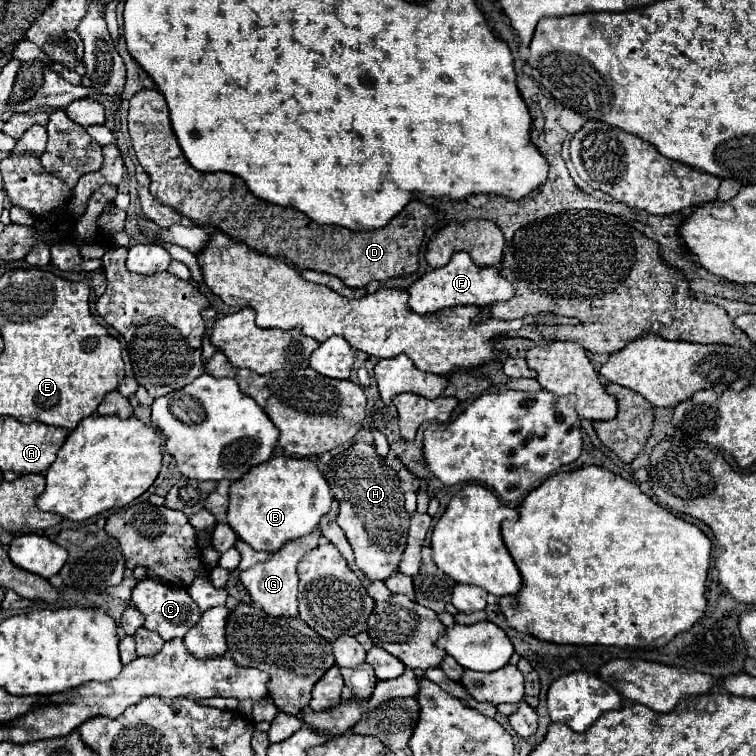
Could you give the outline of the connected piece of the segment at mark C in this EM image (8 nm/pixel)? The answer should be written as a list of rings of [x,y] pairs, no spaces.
[[[143,578],[135,588],[133,588],[133,606],[145,616],[145,628],[157,632],[163,640],[173,640],[173,638],[183,638],[193,624],[199,622],[201,610],[193,602],[193,598],[187,594],[185,588],[173,586],[173,584],[161,584],[151,578]]]

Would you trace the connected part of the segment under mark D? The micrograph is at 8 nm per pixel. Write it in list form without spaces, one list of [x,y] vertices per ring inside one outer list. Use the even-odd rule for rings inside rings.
[[[139,90],[129,100],[129,136],[139,164],[151,178],[151,194],[195,224],[219,228],[231,240],[247,244],[251,250],[285,258],[299,270],[333,274],[351,288],[363,288],[373,280],[383,282],[393,276],[413,274],[419,268],[417,256],[425,228],[433,224],[433,210],[419,200],[409,202],[405,210],[381,230],[355,232],[341,226],[321,226],[295,208],[275,206],[253,196],[239,176],[195,170],[177,142],[167,102],[157,90]]]

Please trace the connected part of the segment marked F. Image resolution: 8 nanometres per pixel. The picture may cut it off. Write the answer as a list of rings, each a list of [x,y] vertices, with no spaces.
[[[455,252],[451,262],[423,274],[419,280],[415,280],[409,288],[409,308],[417,314],[429,314],[437,312],[439,308],[453,308],[459,304],[471,304],[471,306],[491,306],[499,300],[511,300],[515,294],[515,288],[511,282],[503,280],[495,268],[479,268],[473,264],[471,256],[467,252]]]

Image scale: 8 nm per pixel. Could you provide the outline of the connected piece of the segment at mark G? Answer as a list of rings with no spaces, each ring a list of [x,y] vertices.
[[[317,528],[315,532],[311,532],[299,540],[291,540],[291,542],[283,544],[283,548],[277,550],[275,554],[271,554],[271,558],[267,562],[255,564],[249,570],[241,572],[241,576],[239,576],[241,584],[251,594],[253,602],[259,604],[269,616],[297,616],[297,582],[299,582],[297,564],[309,550],[317,548],[319,536],[321,536],[321,530]]]

